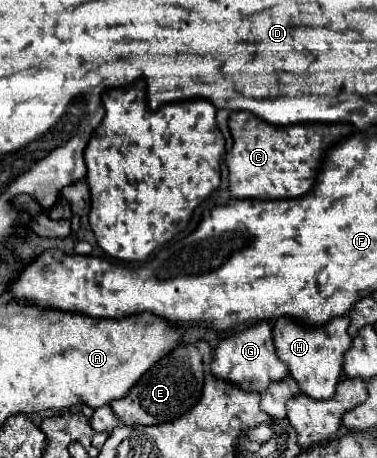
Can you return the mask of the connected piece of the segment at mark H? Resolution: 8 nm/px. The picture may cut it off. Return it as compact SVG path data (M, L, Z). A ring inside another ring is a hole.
M341 315L325 325L297 325L297 321L289 321L289 317L279 317L273 333L277 357L289 367L289 375L299 383L301 393L313 399L329 399L341 377L343 355L345 349L351 347L351 337L347 333L349 317Z

